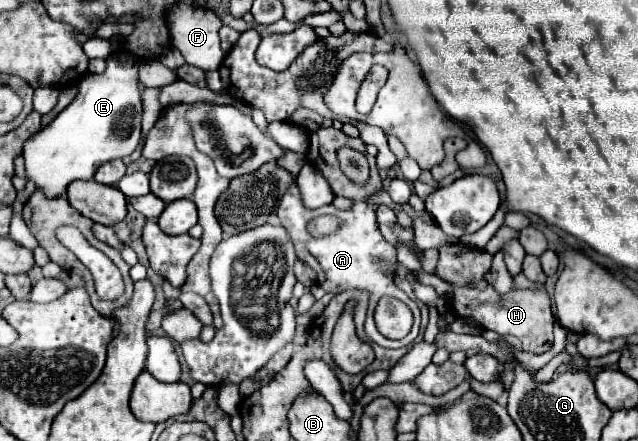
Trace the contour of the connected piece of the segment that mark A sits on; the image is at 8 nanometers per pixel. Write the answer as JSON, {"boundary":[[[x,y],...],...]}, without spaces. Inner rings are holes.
{"boundary":[[[293,184],[293,186],[289,186],[289,190],[285,192],[285,196],[281,198],[277,216],[279,216],[279,222],[281,222],[281,224],[287,228],[287,232],[291,234],[291,240],[293,240],[293,244],[295,244],[297,254],[303,256],[303,258],[311,256],[311,258],[317,262],[319,272],[321,272],[321,276],[317,278],[317,284],[319,284],[327,294],[337,294],[337,292],[353,290],[353,288],[357,288],[357,290],[367,290],[367,292],[369,292],[369,308],[367,308],[365,332],[367,332],[367,336],[369,336],[373,342],[377,342],[377,344],[383,346],[383,348],[403,348],[403,346],[411,344],[411,342],[417,338],[417,334],[419,334],[419,308],[417,308],[417,304],[415,304],[411,298],[407,298],[407,294],[395,286],[393,278],[387,276],[387,274],[375,264],[377,258],[393,260],[395,248],[383,238],[383,234],[379,234],[375,210],[373,210],[369,204],[365,204],[365,202],[353,202],[353,210],[351,210],[351,212],[337,210],[337,208],[331,206],[331,204],[329,204],[329,206],[323,206],[323,208],[319,208],[319,210],[307,210],[307,208],[303,206],[301,198],[299,198],[297,186]],[[323,214],[337,216],[337,218],[343,220],[343,222],[341,222],[341,226],[339,226],[335,232],[331,232],[331,234],[327,234],[327,236],[315,238],[315,236],[309,234],[307,222],[313,220],[313,218],[317,218],[317,216],[323,216]],[[381,296],[393,296],[393,298],[397,298],[397,300],[401,300],[401,302],[405,302],[405,304],[411,308],[411,312],[413,312],[413,316],[415,316],[415,324],[413,324],[411,332],[409,332],[405,338],[401,338],[401,340],[389,340],[389,338],[385,338],[383,334],[379,334],[379,330],[375,328],[373,310],[375,310],[375,306],[377,306],[377,302],[379,302]]]}

